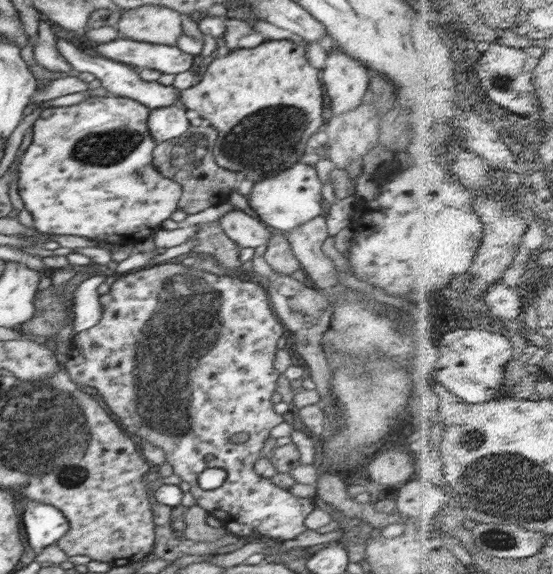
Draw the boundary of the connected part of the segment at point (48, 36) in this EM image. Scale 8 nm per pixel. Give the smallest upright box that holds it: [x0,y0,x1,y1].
[34,16,73,72]

